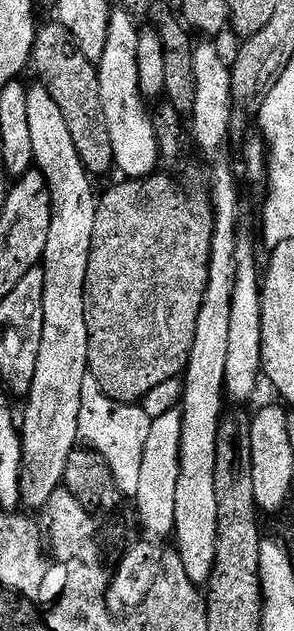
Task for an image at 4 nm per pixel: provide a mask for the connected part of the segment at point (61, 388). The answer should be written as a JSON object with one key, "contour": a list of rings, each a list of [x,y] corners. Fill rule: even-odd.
{"contour":[[[47,85],[27,87],[28,100],[26,108],[30,120],[30,140],[35,165],[41,171],[50,173],[52,188],[52,223],[48,237],[49,251],[46,255],[46,288],[44,289],[44,328],[42,344],[36,361],[34,384],[26,399],[28,407],[24,410],[24,422],[19,423],[20,446],[24,449],[20,465],[20,489],[23,497],[32,502],[47,504],[51,494],[61,489],[64,474],[67,471],[67,460],[80,442],[80,409],[82,408],[82,380],[90,373],[88,361],[88,335],[90,333],[90,314],[86,309],[86,287],[88,284],[88,257],[92,251],[92,237],[96,227],[97,191],[92,191],[93,179],[78,156],[78,148],[74,144],[74,136],[70,136],[70,128],[66,124],[66,116],[62,116],[62,108],[58,108],[58,100],[54,100]]]}

